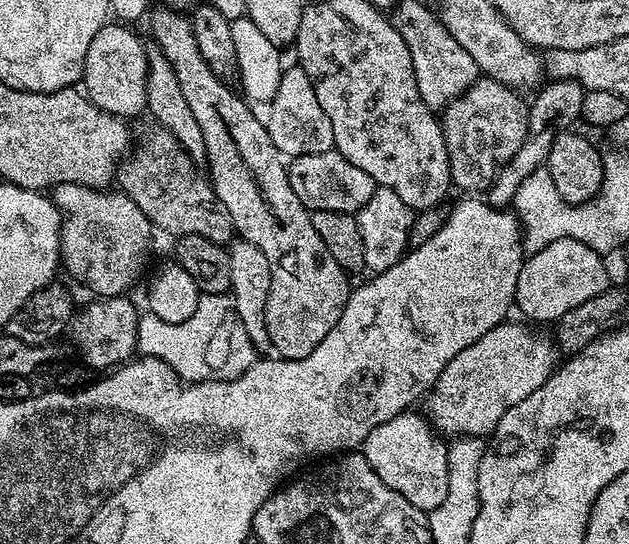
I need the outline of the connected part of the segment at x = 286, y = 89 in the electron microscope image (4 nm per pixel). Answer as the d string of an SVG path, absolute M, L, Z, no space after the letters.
M300 65L292 66L286 66L282 70L279 89L267 104L267 111L269 111L267 126L271 141L275 141L275 145L285 157L334 150L333 126L327 113L323 113L323 105L319 105L319 97L315 97L311 77L307 77L307 73Z

